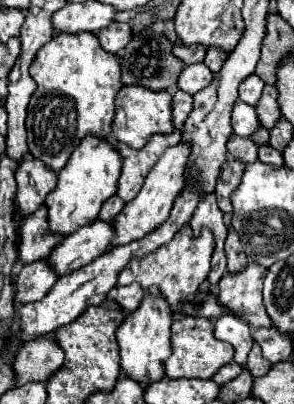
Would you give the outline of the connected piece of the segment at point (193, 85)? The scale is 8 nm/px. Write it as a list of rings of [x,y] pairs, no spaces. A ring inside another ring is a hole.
[[[204,62],[190,64],[182,70],[182,74],[178,78],[178,88],[188,94],[196,94],[198,90],[206,88],[212,82],[212,78],[214,78],[214,74]]]

